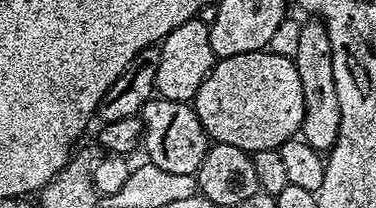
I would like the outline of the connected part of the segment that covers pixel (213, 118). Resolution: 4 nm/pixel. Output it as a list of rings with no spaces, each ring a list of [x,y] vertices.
[[[268,50],[259,52],[248,52],[247,54],[235,54],[231,58],[220,58],[214,63],[213,68],[207,74],[207,78],[203,82],[203,86],[199,86],[199,90],[193,95],[191,101],[193,108],[197,111],[199,122],[203,122],[203,130],[209,136],[210,141],[226,144],[227,146],[239,146],[239,150],[250,154],[259,150],[267,150],[268,148],[280,149],[284,140],[294,139],[302,131],[304,122],[304,98],[303,84],[299,78],[299,70],[296,69],[294,61],[287,56],[280,56]]]

